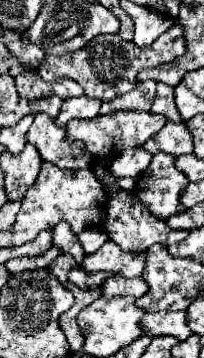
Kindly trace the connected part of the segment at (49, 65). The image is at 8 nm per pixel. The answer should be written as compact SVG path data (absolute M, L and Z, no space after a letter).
M174 25L172 29L168 29L162 37L158 37L158 41L154 41L150 47L138 47L132 41L124 41L120 39L120 35L98 35L94 37L86 47L74 51L74 53L64 53L64 55L46 55L44 61L38 65L38 75L44 81L58 81L62 77L74 79L76 83L82 85L84 93L100 99L100 101L110 101L118 95L124 95L128 91L134 89L136 85L136 75L142 69L150 69L154 65L164 65L174 61L174 57L180 57L184 53L186 45L184 45L184 35L182 35L182 27Z

